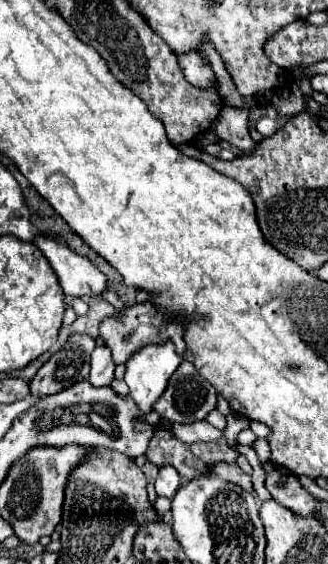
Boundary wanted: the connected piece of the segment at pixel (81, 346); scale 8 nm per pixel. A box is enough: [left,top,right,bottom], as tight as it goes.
[29,334,95,398]

